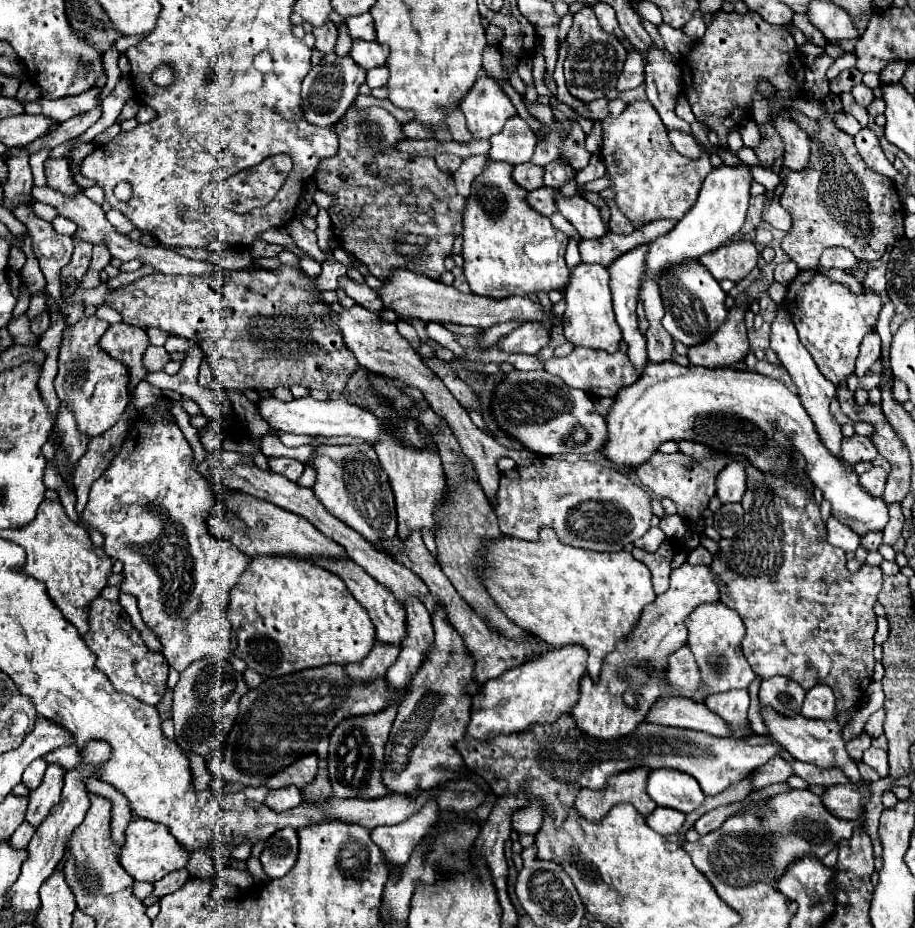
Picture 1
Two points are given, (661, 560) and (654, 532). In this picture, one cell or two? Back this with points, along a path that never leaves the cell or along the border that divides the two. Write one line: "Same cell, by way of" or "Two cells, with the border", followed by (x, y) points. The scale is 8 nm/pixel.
Two cells, with the border (635, 548), (645, 550), (649, 553), (654, 553), (661, 546), (661, 543), (663, 543), (663, 541), (666, 541), (666, 538)

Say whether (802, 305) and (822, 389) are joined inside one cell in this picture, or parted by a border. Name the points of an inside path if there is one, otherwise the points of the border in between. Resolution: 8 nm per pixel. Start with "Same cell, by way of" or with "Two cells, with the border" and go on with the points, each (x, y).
Two cells, with the border (782, 307), (792, 314), (799, 341), (811, 354), (819, 371), (831, 383), (837, 386)

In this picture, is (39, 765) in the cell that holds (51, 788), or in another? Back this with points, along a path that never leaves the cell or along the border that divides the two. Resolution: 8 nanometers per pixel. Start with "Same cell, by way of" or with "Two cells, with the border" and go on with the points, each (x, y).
Two cells, with the border (30, 790), (35, 790), (37, 787), (39, 787), (39, 785), (41, 785), (48, 765)

